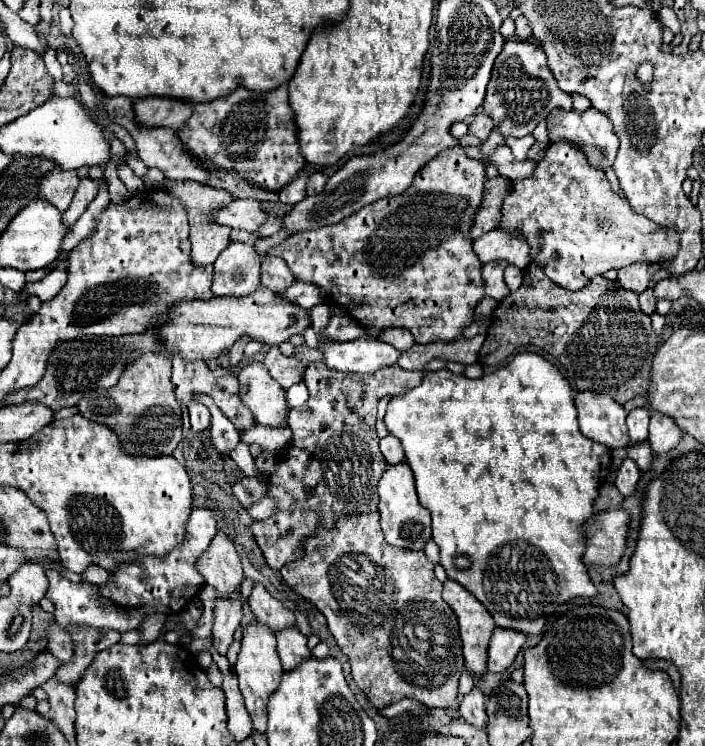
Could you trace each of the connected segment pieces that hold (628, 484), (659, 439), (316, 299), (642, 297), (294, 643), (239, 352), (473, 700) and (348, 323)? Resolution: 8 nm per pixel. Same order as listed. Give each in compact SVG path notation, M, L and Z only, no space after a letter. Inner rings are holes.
M627 458L627 460L621 464L619 472L617 472L615 486L619 488L619 492L621 492L623 496L631 496L631 494L635 492L635 488L637 488L639 478L641 478L641 470L637 468L637 464L635 464L631 458Z
M659 412L651 414L649 446L655 454L667 454L669 450L673 450L679 444L681 436L683 436L683 432L679 430L677 424L673 424L673 420L669 416L663 416Z
M295 282L291 288L285 290L285 298L299 304L301 308L307 308L311 310L313 306L321 304L325 296L321 296L321 292L317 292L317 288L313 288L313 284L301 284L301 282Z
M647 288L645 292L639 294L639 308L649 316L655 312L655 296L653 296L651 288Z
M295 626L285 628L283 632L277 634L277 652L285 672L293 670L297 664L311 658L311 650L307 648L307 638Z
M237 340L237 342L235 342L235 346L231 348L231 352L229 352L229 366L231 366L231 368L241 366L245 344L247 344L247 340Z
M473 688L471 694L467 694L459 706L459 714L467 724L473 724L475 728L485 730L487 728L487 712L485 712L485 696L479 688Z
M331 316L329 324L325 326L325 336L327 336L327 340L347 342L347 340L355 340L359 336L365 336L365 332L349 316Z

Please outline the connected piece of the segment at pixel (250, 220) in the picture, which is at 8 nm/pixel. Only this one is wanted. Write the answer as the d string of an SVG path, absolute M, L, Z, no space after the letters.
M231 200L215 212L213 220L221 226L255 232L267 220L267 214L261 210L257 200Z

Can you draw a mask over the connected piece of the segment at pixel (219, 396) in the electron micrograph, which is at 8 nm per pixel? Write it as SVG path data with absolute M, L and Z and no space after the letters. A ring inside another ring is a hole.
M173 356L171 358L171 366L173 366L171 382L175 386L175 394L177 394L177 400L181 404L193 402L191 394L209 394L215 400L215 404L221 408L221 412L237 426L237 430L241 434L251 426L251 412L249 412L249 408L245 408L241 404L241 398L239 398L239 381L231 370L225 370L225 368L209 370L209 366L203 360L185 362L181 356Z

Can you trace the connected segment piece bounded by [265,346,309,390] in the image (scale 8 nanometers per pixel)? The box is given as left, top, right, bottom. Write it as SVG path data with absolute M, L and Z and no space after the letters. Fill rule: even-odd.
M273 346L265 356L265 366L269 374L281 384L281 388L287 390L293 384L303 382L303 372L307 370L309 362L303 362L299 358L287 358L277 346Z

